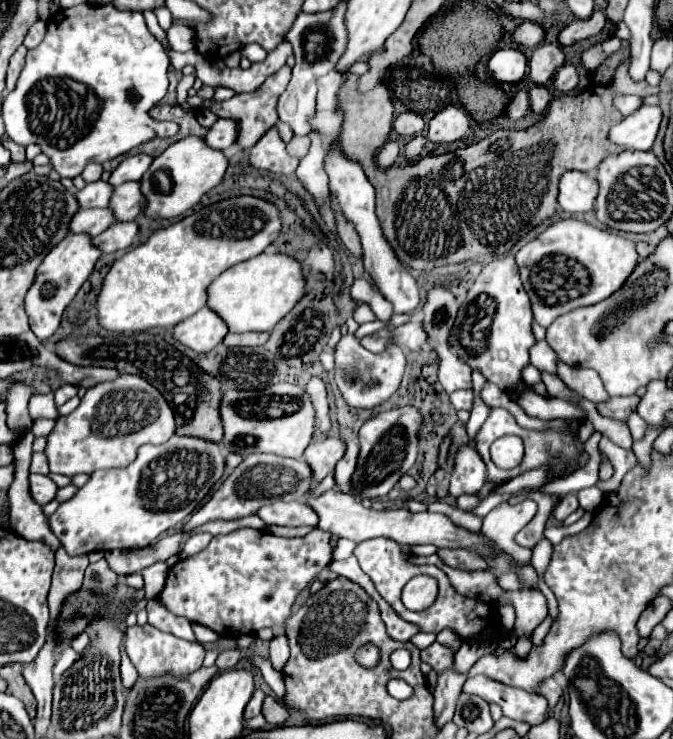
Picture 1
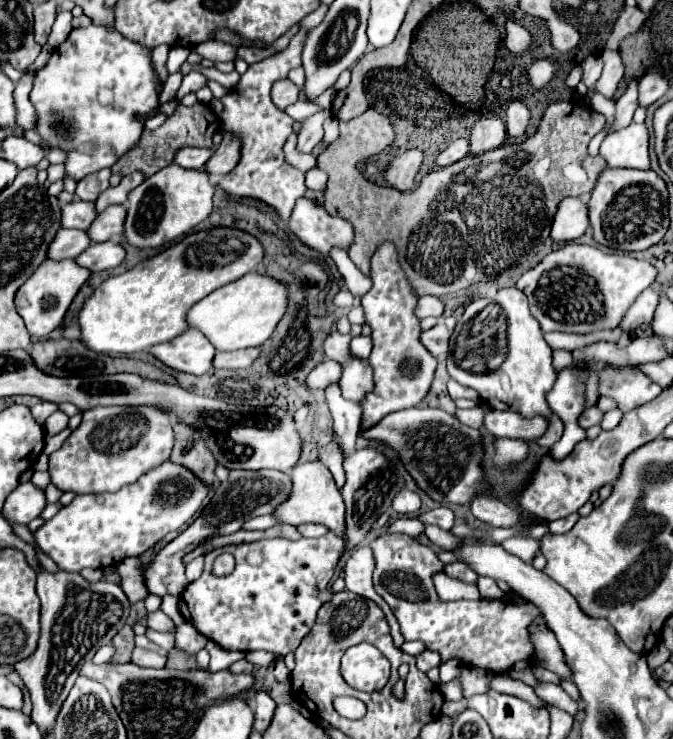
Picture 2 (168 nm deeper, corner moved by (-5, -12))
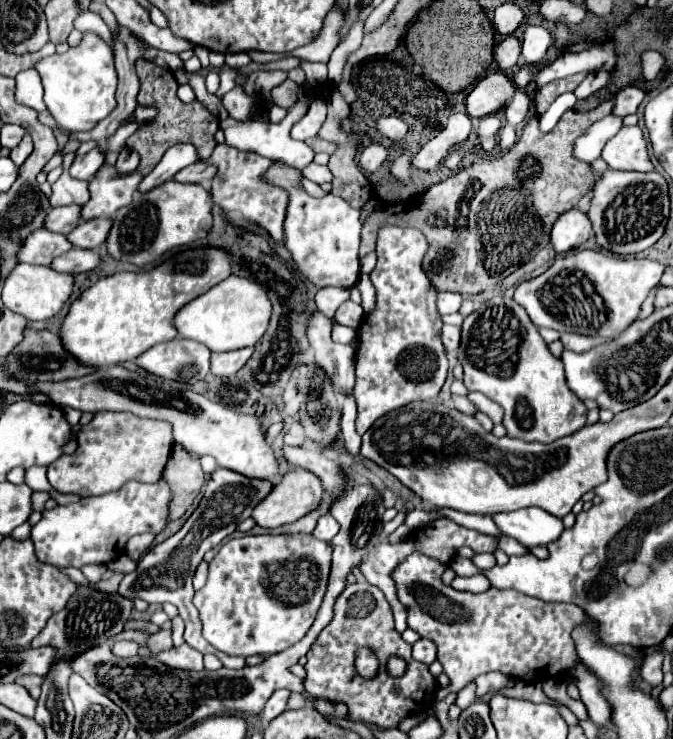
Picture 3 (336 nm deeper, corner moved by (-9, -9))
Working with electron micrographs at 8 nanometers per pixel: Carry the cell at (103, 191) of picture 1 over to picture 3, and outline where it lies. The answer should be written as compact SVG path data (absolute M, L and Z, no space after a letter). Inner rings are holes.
M68 205L68 207L54 207L48 211L48 217L44 221L44 229L68 235L80 221L80 205Z

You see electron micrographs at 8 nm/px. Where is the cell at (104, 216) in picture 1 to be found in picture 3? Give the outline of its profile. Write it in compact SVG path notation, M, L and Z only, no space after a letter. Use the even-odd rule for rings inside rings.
M38 229L36 233L28 235L28 241L20 247L18 263L30 263L30 265L50 265L50 261L66 251L70 251L72 245L68 239L60 233L52 233L46 229Z

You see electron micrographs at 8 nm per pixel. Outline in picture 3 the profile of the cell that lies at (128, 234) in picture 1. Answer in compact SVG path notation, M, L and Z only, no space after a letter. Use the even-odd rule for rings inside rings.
M70 249L70 253L62 253L60 257L56 257L50 267L56 269L58 273L72 273L72 275L78 275L78 273L86 273L86 271L92 271L96 265L100 263L100 257L96 251L90 251L90 249Z

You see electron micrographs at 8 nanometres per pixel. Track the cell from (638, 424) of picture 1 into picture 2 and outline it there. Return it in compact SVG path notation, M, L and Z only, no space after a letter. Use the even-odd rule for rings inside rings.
M612 410L612 412L606 412L606 416L604 416L604 420L602 420L602 430L612 430L612 428L616 428L618 424L620 424L620 420L622 420L622 412L620 410Z

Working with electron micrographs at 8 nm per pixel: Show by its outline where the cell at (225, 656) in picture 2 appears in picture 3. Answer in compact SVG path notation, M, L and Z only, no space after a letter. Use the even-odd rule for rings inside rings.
M216 469L212 473L210 481L204 485L204 495L202 495L198 507L194 509L194 513L184 523L184 527L176 535L172 535L170 539L166 539L160 545L156 545L150 551L146 551L140 557L138 569L128 573L128 575L124 575L124 579L120 581L120 587L118 587L120 595L130 597L130 601L144 599L148 603L172 603L172 605L176 605L178 611L180 611L180 617L186 623L186 633L184 633L186 643L192 649L196 649L196 651L200 651L204 655L206 653L216 655L224 663L224 667L228 667L228 669L246 667L246 659L220 653L218 649L208 645L208 641L202 639L202 623L198 619L196 607L192 605L192 595L194 595L192 577L194 577L194 571L196 571L198 563L202 561L204 553L208 549L220 545L220 541L224 537L234 533L236 525L250 517L252 509L270 493L270 489L272 489L270 481L250 479L250 477L234 473L230 469Z

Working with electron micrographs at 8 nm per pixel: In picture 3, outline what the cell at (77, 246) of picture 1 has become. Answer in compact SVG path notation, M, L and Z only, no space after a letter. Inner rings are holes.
M22 263L22 265L16 265L12 273L8 273L2 289L2 301L10 311L24 315L30 321L46 321L54 317L68 301L68 297L72 295L72 283L74 283L72 275L68 273L56 273L46 265L36 267L36 265Z

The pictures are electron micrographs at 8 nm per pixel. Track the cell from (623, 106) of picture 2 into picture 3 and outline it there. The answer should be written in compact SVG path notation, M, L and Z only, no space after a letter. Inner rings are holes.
M608 115L608 117L600 119L598 123L590 125L590 127L576 139L576 145L574 145L574 151L572 151L574 157L576 157L578 161L582 161L582 163L592 165L592 163L600 157L600 153L602 153L606 141L608 141L612 135L616 135L620 127L622 127L622 119L616 117L616 115Z

